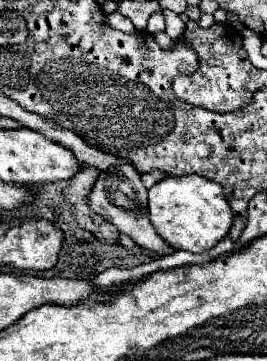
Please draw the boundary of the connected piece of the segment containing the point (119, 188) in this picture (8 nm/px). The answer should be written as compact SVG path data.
M131 164L115 166L107 172L101 172L95 188L89 194L89 206L93 212L103 216L107 222L111 222L121 234L127 234L137 246L151 250L155 254L161 254L161 256L173 252L173 248L169 244L165 244L165 240L161 240L161 236L155 232L149 216L147 216L149 214L147 212L147 188L143 186L139 172Z

